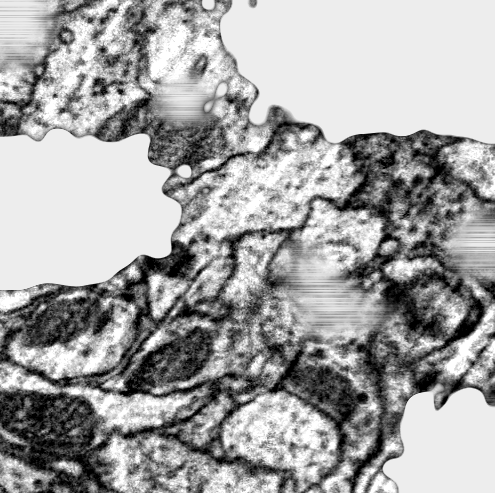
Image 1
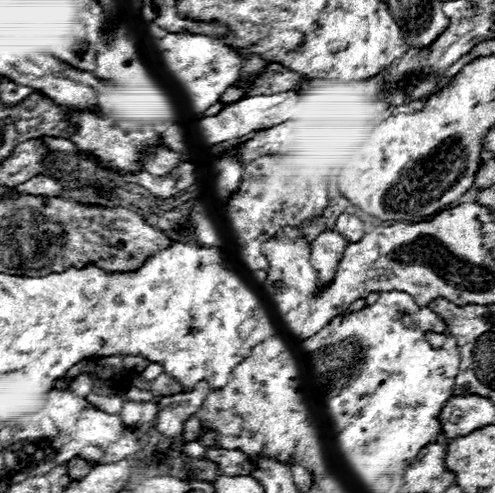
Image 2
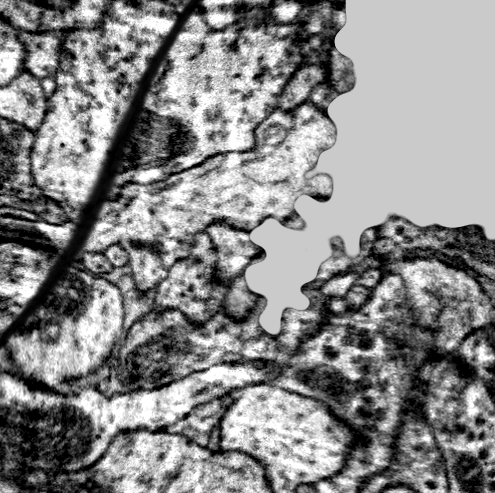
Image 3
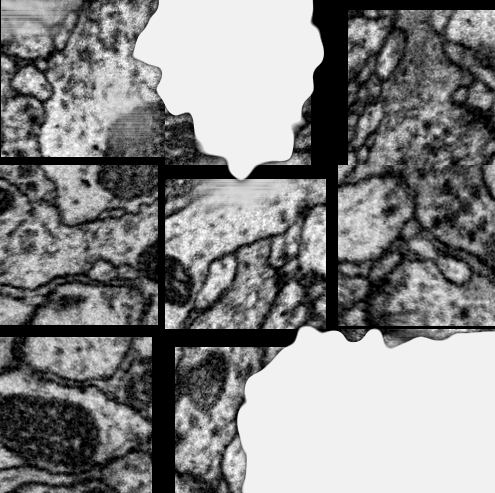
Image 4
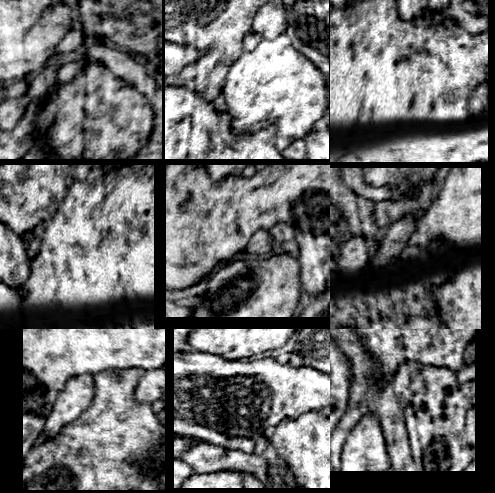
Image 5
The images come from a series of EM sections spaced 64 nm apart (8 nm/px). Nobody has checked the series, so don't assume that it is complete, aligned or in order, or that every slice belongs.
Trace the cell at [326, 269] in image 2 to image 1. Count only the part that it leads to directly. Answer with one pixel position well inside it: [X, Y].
[135, 275]

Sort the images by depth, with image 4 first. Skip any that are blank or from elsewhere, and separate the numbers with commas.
4, 5, 1, 3, 2

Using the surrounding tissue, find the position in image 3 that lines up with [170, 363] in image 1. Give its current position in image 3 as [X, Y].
[159, 355]

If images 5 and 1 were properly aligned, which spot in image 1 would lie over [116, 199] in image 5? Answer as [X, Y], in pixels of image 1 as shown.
[134, 6]

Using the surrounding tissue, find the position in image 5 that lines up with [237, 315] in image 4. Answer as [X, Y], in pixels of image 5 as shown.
[105, 433]

